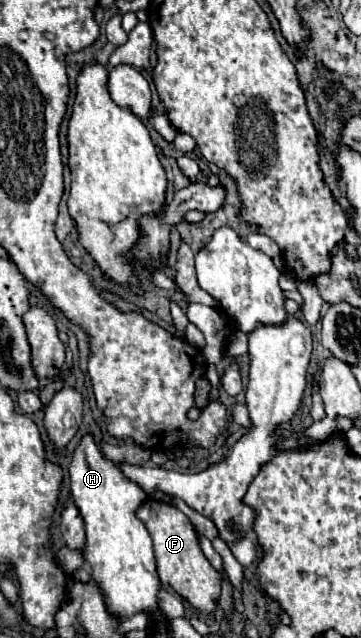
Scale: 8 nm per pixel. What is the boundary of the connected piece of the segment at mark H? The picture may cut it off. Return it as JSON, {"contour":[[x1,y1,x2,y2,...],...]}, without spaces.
{"contour":[[92,434,82,436,82,440,78,442,78,446,74,450,74,456,70,462,70,492,84,518,86,562,92,568,92,578,96,580,96,584,102,588,102,594,106,596,108,610,114,616,122,616,122,618,130,618,132,614,144,612,144,610,158,610,156,594,160,588,160,580,156,574,152,538,150,538,146,526,136,518,136,510,146,500,146,492,140,486,136,486,136,482,132,482,130,478,124,478,118,464,114,464,112,460,106,458,106,454,102,452,100,444,94,440]]}

